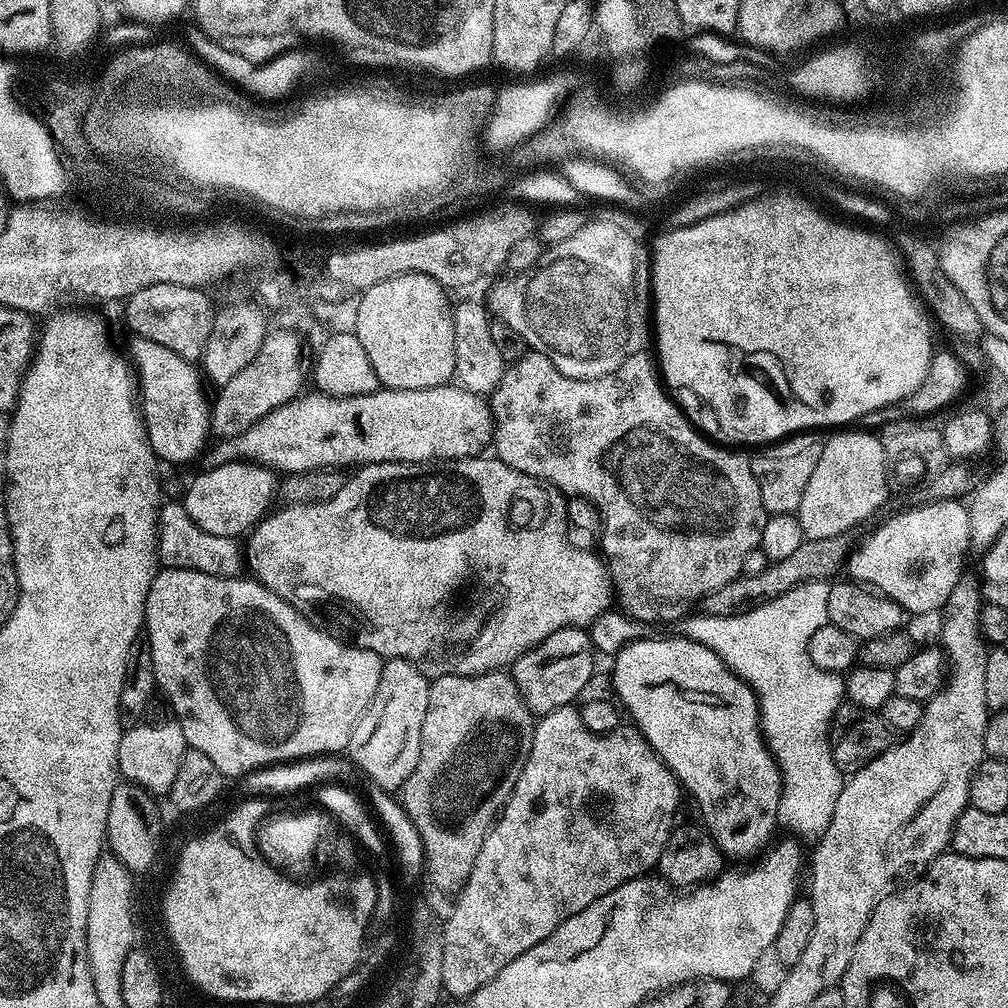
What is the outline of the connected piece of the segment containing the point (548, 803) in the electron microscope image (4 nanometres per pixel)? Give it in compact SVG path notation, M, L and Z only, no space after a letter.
M569 706L559 708L550 714L539 717L536 720L536 729L532 739L532 749L528 755L526 766L522 766L522 774L518 774L518 782L514 782L514 790L509 800L504 803L500 813L503 820L500 824L495 823L496 832L488 836L488 844L484 844L484 852L480 852L480 864L476 864L476 872L472 872L472 884L468 884L468 892L464 892L464 900L460 900L460 908L456 908L456 916L452 916L452 924L448 924L448 952L444 952L444 976L441 978L443 991L449 996L452 995L456 1002L464 999L465 996L474 994L502 966L510 966L518 954L526 954L530 946L538 946L566 918L586 910L590 902L610 894L618 886L622 886L627 880L636 880L642 875L651 873L660 863L660 855L664 853L664 847L668 836L672 833L674 821L678 816L678 809L682 804L682 789L675 774L664 765L656 756L656 752L644 741L643 736L632 726L621 726L612 732L588 732L582 722L579 711Z

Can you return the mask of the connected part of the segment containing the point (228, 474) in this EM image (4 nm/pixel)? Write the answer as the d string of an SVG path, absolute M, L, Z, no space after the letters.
M234 460L231 464L223 464L209 472L200 470L196 474L184 492L182 503L186 514L210 534L243 537L268 515L276 492L278 496L277 473L257 462Z

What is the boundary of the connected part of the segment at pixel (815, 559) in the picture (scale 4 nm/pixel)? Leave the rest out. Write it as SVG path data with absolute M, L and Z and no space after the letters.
M847 535L834 538L818 538L805 540L790 558L773 560L762 574L746 576L741 574L734 582L726 585L706 602L707 611L714 616L731 616L733 612L745 611L749 606L755 606L765 600L778 598L803 580L828 580L836 571L841 571L842 563L850 550Z

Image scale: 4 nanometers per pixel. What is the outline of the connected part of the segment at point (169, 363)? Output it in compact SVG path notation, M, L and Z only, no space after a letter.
M132 336L129 341L130 364L138 381L138 403L152 453L168 464L195 461L210 440L210 400L204 397L205 381L197 365L174 354L174 350L166 350L166 346L158 346L158 342L150 342L150 338Z

